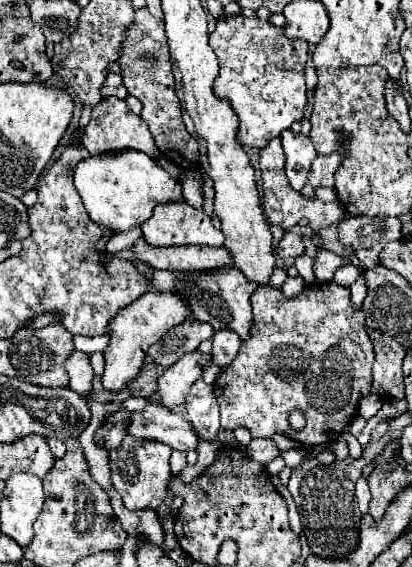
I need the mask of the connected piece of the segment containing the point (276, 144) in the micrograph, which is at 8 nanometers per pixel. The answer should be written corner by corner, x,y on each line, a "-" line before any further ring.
274,138
262,152
260,152
260,168
262,168
262,196
264,196
264,214
268,218
268,222
272,226
278,226
282,230
290,230
294,228
302,218
308,220
308,224
312,228
326,228
332,222
344,218
344,208
340,204
328,202
328,206
318,200
318,198
304,198
300,192
296,192
288,178
286,178
286,170
284,170
284,150
282,150
282,142
280,138

